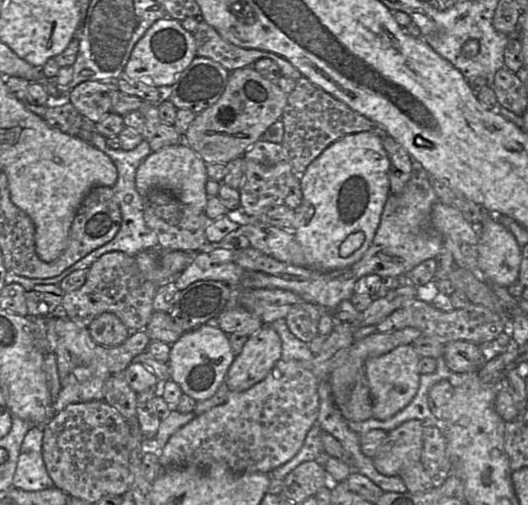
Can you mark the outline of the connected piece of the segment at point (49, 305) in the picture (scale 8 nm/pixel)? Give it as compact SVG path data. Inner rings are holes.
M57 284L37 285L26 291L25 299L29 317L44 316L43 313L58 313L66 292Z

